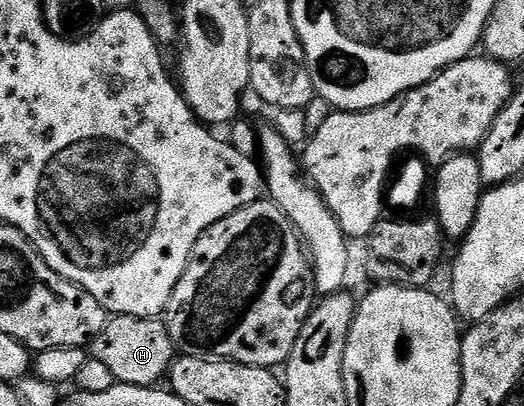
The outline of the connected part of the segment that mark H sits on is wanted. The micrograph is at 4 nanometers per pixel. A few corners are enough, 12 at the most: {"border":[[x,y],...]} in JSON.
{"border":[[113,315],[91,356],[118,383],[166,380],[175,346],[164,320]]}

